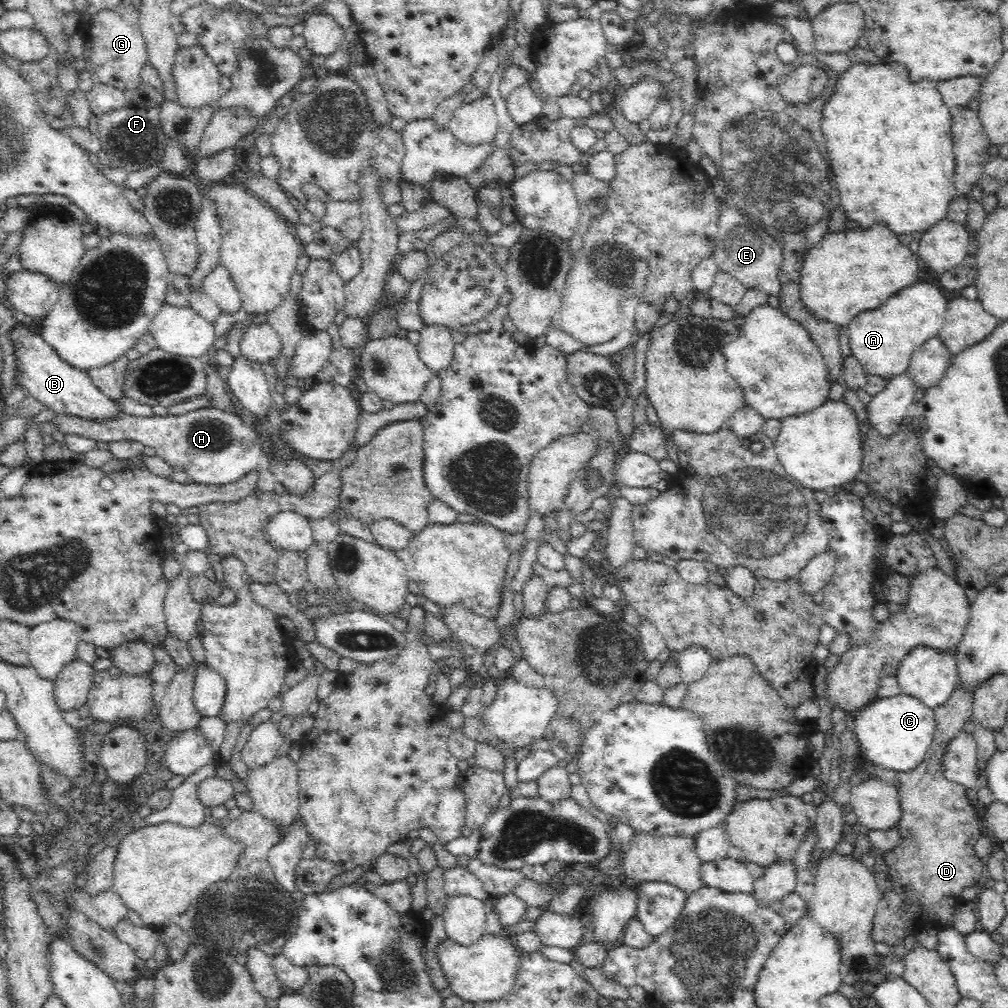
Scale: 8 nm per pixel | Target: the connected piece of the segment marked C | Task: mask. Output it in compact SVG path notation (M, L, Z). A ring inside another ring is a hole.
M901 693L894 697L878 698L853 713L851 725L863 759L896 773L906 773L924 760L934 738L935 716L929 706Z

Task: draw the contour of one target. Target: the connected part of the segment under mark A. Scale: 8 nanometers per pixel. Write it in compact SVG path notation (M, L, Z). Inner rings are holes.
M920 282L910 285L910 288L898 292L883 306L858 314L850 322L851 354L862 364L866 373L885 380L906 373L914 350L928 338L938 335L944 326L947 304L939 286L936 288Z

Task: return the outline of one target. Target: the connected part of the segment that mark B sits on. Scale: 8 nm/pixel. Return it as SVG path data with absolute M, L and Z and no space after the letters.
M20 324L10 333L10 339L16 348L16 380L27 395L38 399L44 406L48 406L55 413L70 415L84 420L106 422L116 420L122 416L122 405L118 401L108 398L98 387L87 371L71 366L58 356L40 336L38 329L29 329Z

